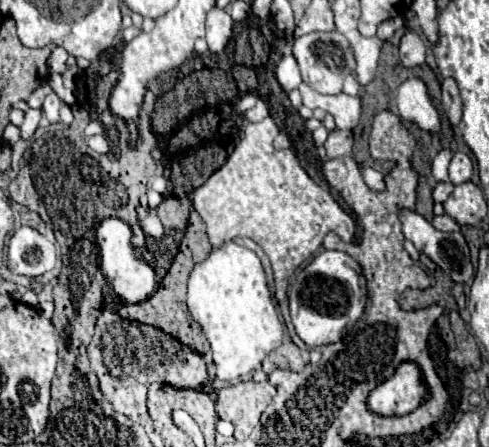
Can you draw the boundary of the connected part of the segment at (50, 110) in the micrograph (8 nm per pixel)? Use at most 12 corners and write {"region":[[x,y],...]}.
{"region":[[48,94],[44,100],[46,118],[52,124],[60,120],[60,104],[56,94]]}

